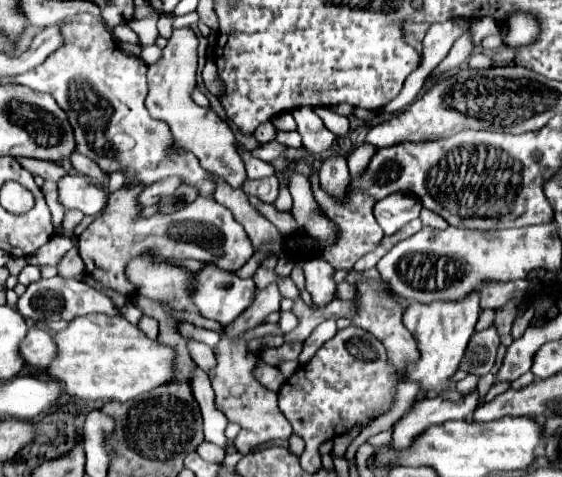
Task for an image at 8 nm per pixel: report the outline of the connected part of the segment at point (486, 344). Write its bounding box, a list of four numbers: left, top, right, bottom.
[460,327,500,375]

